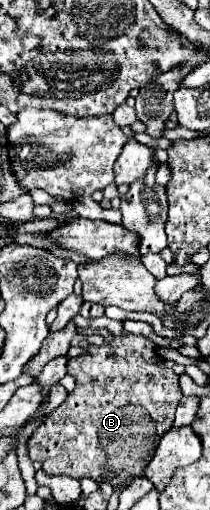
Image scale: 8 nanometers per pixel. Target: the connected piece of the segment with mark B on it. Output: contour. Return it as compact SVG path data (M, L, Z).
M124 331L122 335L114 335L112 341L104 341L102 345L88 345L84 349L84 353L80 357L74 357L68 361L68 375L74 377L76 381L76 389L66 397L66 401L46 419L46 423L42 423L34 435L30 437L28 441L28 455L34 459L34 461L40 461L42 463L42 469L50 475L72 475L74 479L82 479L82 477L90 477L94 481L108 481L110 485L126 485L128 481L132 481L132 477L138 477L142 475L144 471L144 465L148 465L148 461L152 459L152 453L156 451L156 445L160 441L160 437L172 427L172 421L174 421L174 411L182 399L182 391L180 391L179 377L171 369L163 369L158 366L158 359L160 355L154 350L153 342L144 337L143 335L134 335L127 331Z

